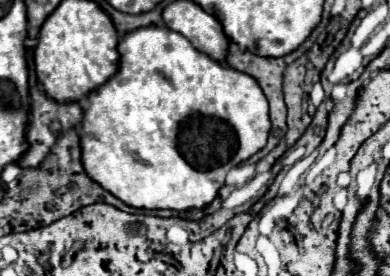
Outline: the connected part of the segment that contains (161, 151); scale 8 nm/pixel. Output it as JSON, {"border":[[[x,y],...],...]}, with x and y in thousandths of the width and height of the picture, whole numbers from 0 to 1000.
{"border":[[[379,94],[379,101],[354,101],[344,116],[328,116],[318,130],[318,145],[308,145],[303,159],[303,188],[308,188],[308,254],[272,297],[262,304],[251,326],[241,326],[226,348],[226,399],[215,406],[215,435],[210,435],[210,594],[221,609],[221,630],[251,659],[262,681],[272,681],[277,696],[287,696],[297,717],[308,717],[318,739],[344,746],[344,754],[374,754],[374,761],[400,761],[400,754],[436,754],[436,761],[487,761],[487,754],[523,754],[533,746],[554,710],[559,688],[574,674],[574,638],[579,623],[636,580],[646,558],[656,558],[667,536],[682,529],[682,500],[692,478],[690,377],[672,333],[672,319],[656,304],[656,290],[646,290],[646,275],[626,268],[626,261],[605,261],[600,246],[585,246],[574,232],[559,232],[554,217],[544,217],[538,203],[508,188],[472,130],[462,130],[456,116],[441,116],[431,101],[410,101],[410,94]]]}

